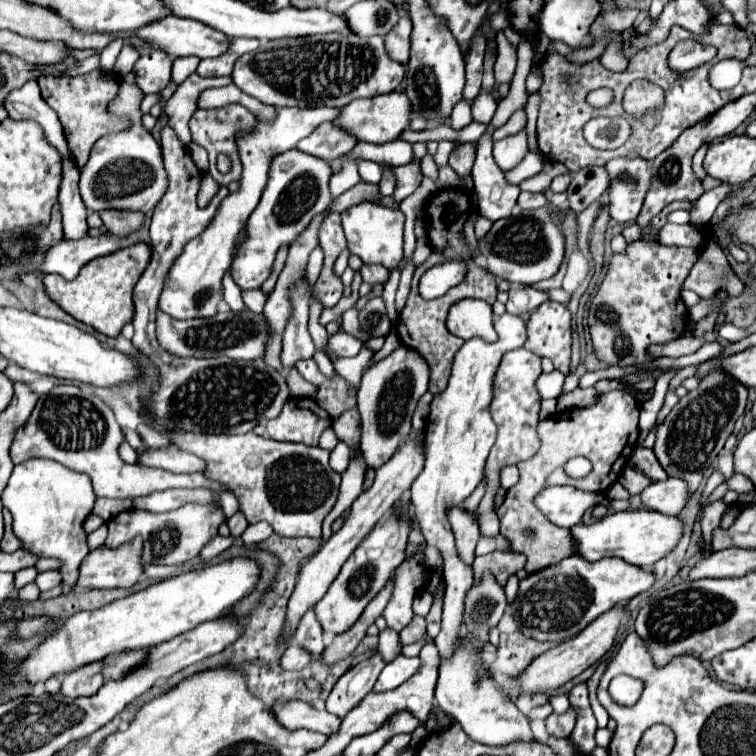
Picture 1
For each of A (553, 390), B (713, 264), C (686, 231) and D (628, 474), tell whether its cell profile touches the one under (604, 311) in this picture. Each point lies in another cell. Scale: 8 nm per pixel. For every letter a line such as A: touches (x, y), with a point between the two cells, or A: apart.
A: apart
B: touches (691, 268)
C: touches (678, 245)
D: apart

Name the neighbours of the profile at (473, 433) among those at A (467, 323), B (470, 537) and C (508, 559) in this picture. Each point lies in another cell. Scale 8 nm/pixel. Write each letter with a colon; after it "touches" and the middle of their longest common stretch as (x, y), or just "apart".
A: touches (484, 338)
B: touches (454, 537)
C: touches (473, 572)

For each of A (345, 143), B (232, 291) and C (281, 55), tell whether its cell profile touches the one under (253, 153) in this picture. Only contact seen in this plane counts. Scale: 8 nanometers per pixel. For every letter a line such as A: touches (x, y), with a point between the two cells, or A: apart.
A: touches (311, 131)
B: touches (221, 284)
C: touches (307, 106)

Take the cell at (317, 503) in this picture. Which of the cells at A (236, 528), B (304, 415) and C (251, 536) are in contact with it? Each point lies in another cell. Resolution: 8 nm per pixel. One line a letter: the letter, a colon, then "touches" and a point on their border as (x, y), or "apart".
A: touches (244, 515)
B: touches (291, 442)
C: touches (265, 522)

